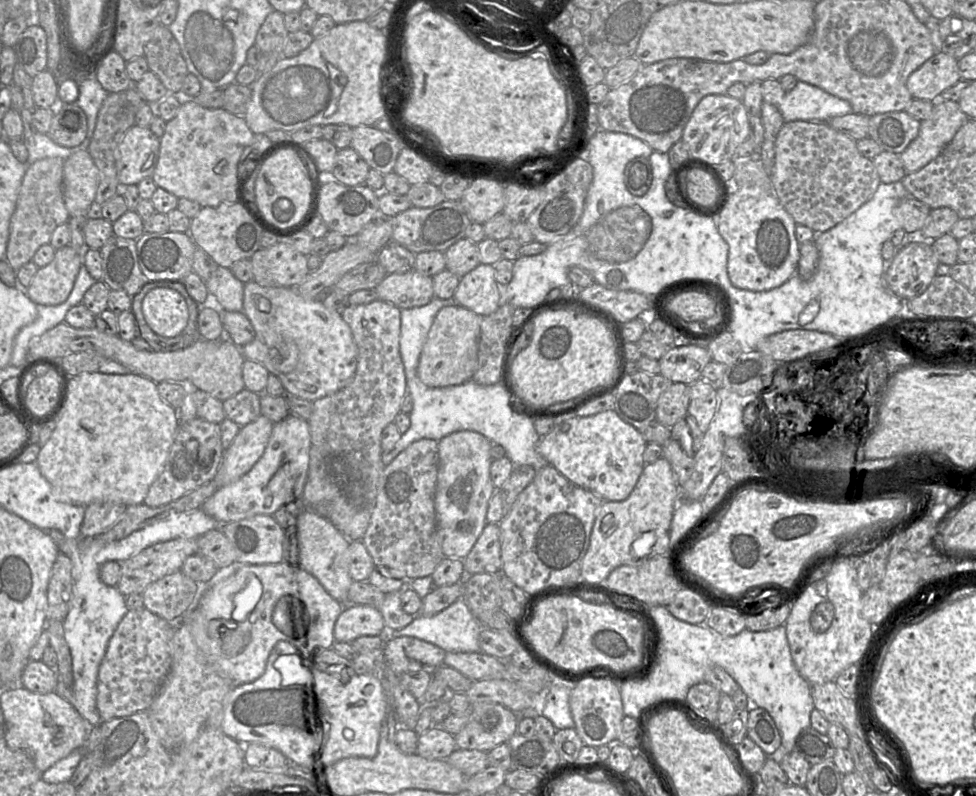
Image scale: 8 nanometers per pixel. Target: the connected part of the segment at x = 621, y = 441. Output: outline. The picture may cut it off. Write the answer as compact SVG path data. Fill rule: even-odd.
M607 410L586 417L573 417L557 424L545 436L541 436L537 451L574 485L591 491L604 501L624 501L634 490L645 467L643 453L647 442L631 424L625 422L615 410Z

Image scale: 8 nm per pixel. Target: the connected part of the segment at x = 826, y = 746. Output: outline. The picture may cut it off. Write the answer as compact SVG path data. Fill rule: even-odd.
M808 727L797 737L794 751L800 753L813 766L832 760L836 748L827 734L821 734L814 728Z

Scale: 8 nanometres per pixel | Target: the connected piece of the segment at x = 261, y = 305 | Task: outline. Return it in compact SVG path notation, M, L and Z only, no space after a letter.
M254 281L244 285L242 312L255 331L254 339L240 347L244 358L260 363L278 377L285 394L315 401L352 381L358 348L341 312L327 308L317 299L304 298L295 288L264 287Z

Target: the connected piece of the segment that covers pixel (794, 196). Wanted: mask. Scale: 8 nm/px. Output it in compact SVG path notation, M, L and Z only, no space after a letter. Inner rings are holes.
M825 121L785 122L775 140L775 164L770 175L773 192L796 223L805 225L816 234L842 222L876 192L880 183L901 181L907 174L900 154L883 150L873 159L865 158L850 136L832 128Z

